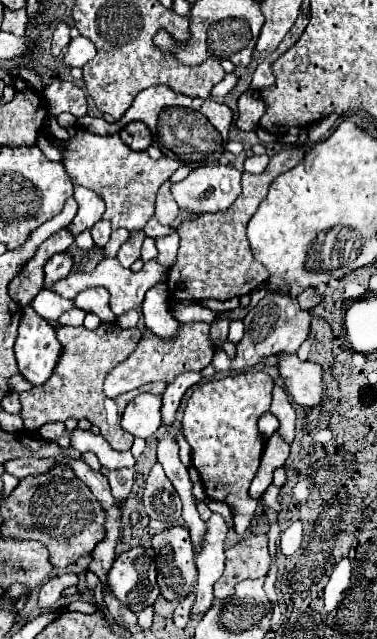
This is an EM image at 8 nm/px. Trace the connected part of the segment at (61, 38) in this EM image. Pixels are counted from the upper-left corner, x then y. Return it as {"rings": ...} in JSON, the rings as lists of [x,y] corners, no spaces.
{"rings":[[[63,20],[57,24],[57,28],[55,28],[55,32],[53,32],[53,46],[51,46],[53,56],[61,54],[61,52],[65,50],[65,46],[69,44],[69,40],[71,40],[69,28],[71,28],[71,26],[69,26],[67,22],[63,22]]]}

